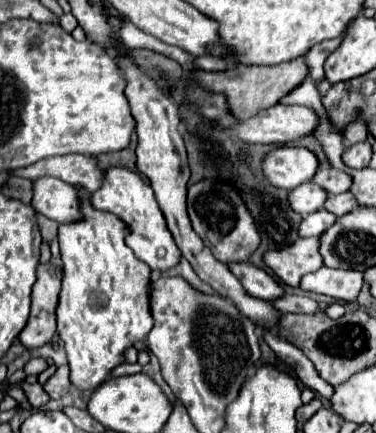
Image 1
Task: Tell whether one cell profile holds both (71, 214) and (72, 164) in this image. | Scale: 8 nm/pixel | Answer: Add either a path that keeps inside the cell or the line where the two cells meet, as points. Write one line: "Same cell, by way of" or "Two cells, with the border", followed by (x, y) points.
Two cells, with the border (33, 182), (41, 177), (56, 177), (76, 188)

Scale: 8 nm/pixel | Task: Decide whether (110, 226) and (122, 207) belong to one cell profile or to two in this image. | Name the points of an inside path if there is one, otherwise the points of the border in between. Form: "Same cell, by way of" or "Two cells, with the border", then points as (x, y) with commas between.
Two cells, with the border (90, 194), (89, 203), (93, 209), (112, 213), (122, 221), (122, 224), (128, 226), (129, 232), (125, 237), (125, 241), (136, 257)

